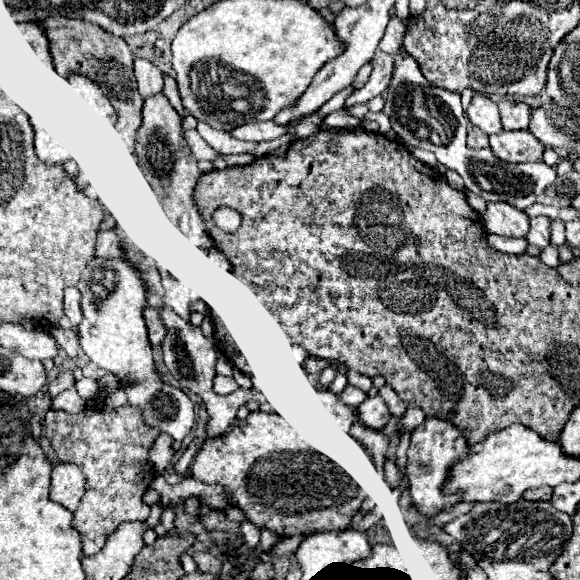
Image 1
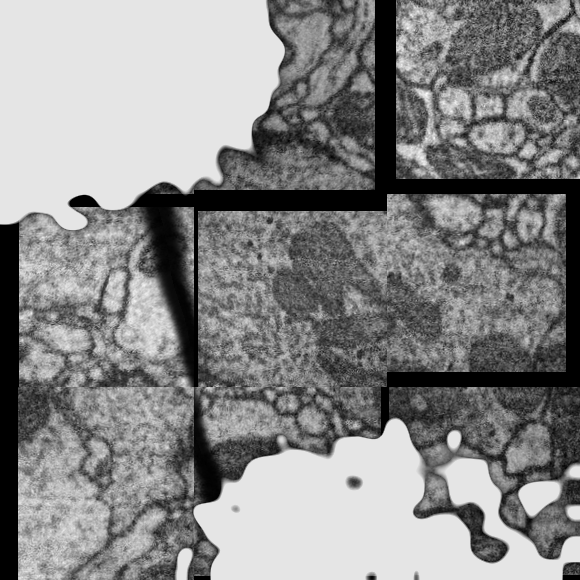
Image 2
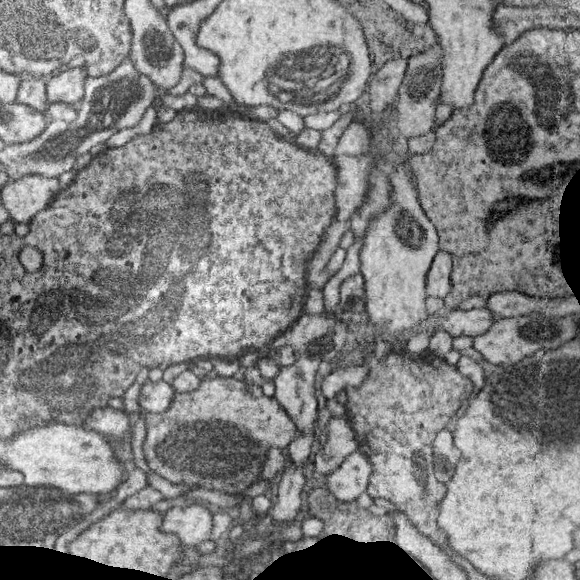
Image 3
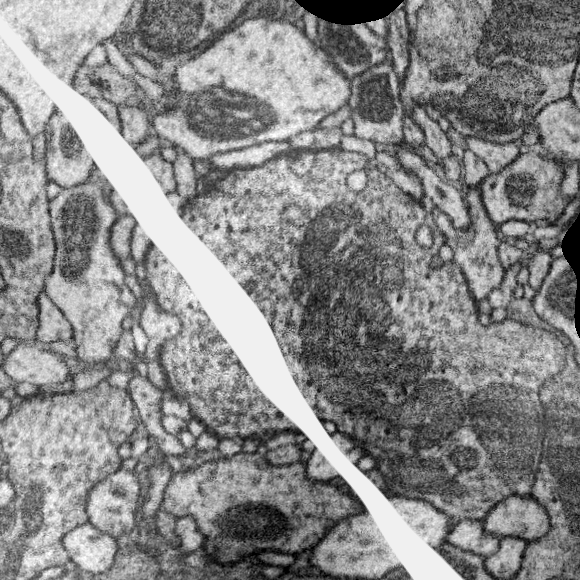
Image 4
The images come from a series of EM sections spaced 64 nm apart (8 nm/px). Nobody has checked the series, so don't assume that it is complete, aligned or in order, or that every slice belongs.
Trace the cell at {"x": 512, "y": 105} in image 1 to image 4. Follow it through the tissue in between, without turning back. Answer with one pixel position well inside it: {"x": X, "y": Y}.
{"x": 475, "y": 168}

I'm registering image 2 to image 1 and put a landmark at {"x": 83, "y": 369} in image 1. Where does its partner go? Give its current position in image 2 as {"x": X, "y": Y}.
{"x": 108, "y": 361}

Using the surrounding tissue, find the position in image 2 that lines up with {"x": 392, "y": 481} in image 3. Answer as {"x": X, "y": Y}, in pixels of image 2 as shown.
{"x": 154, "y": 487}

